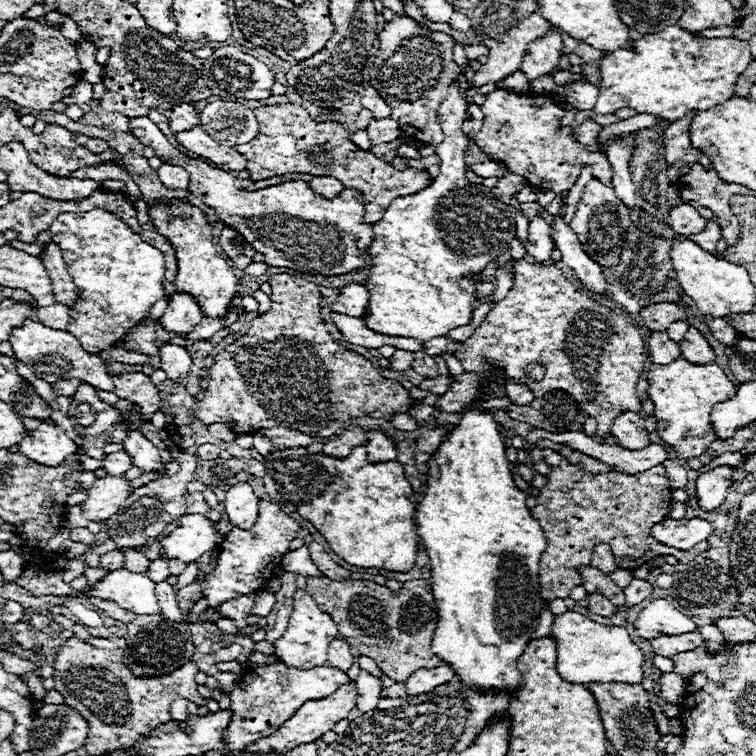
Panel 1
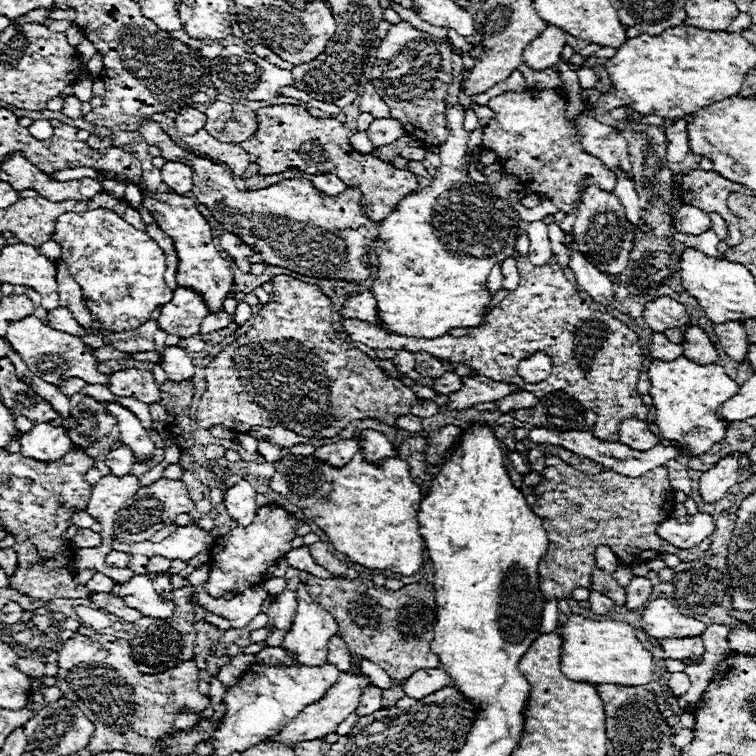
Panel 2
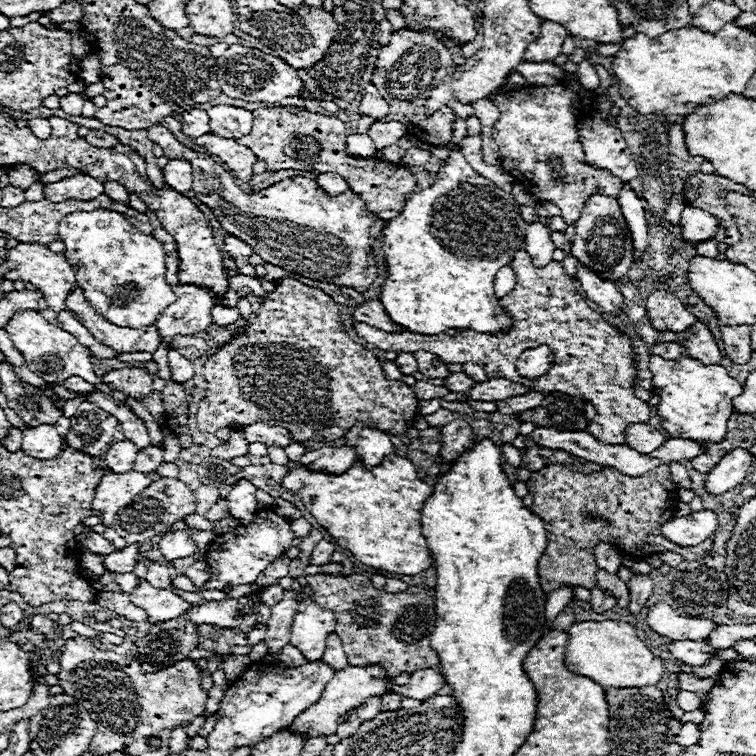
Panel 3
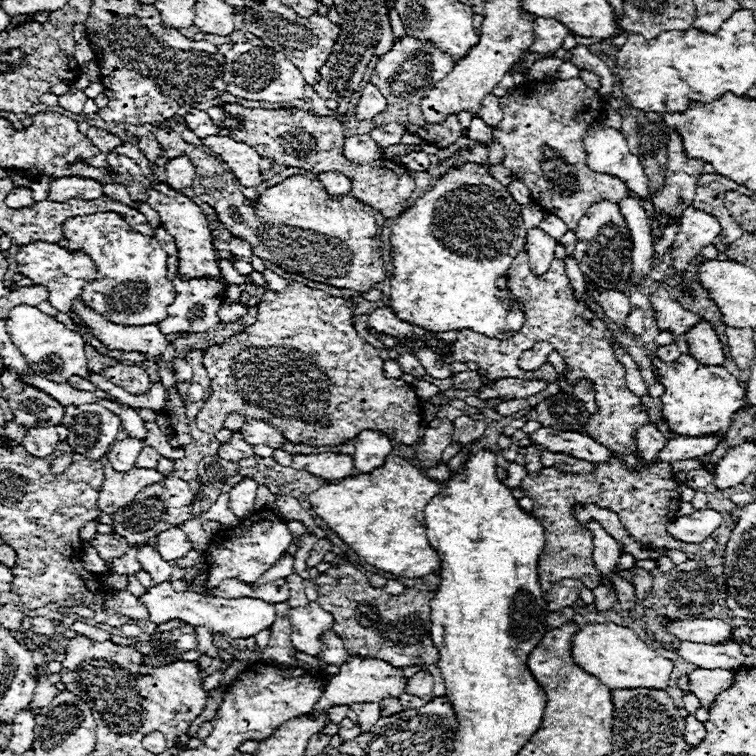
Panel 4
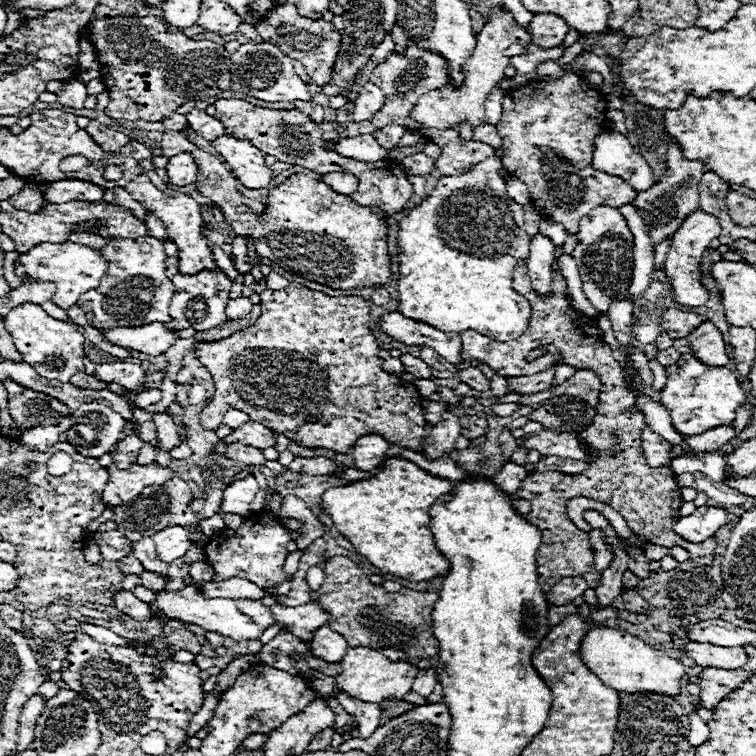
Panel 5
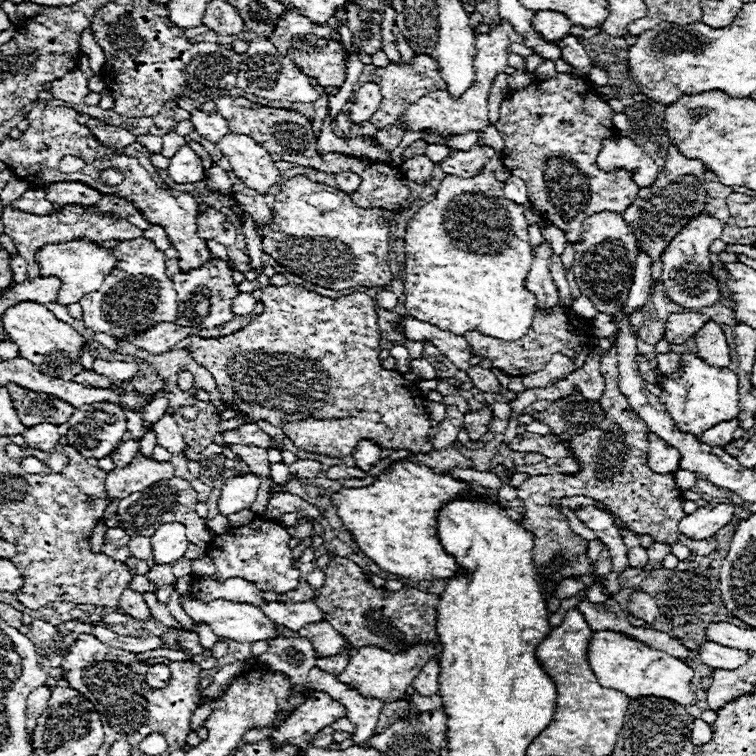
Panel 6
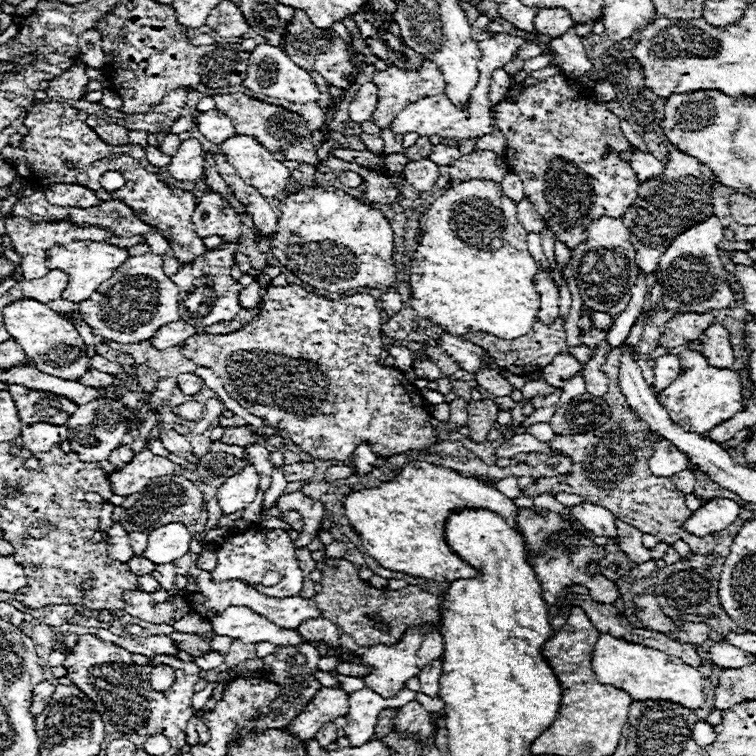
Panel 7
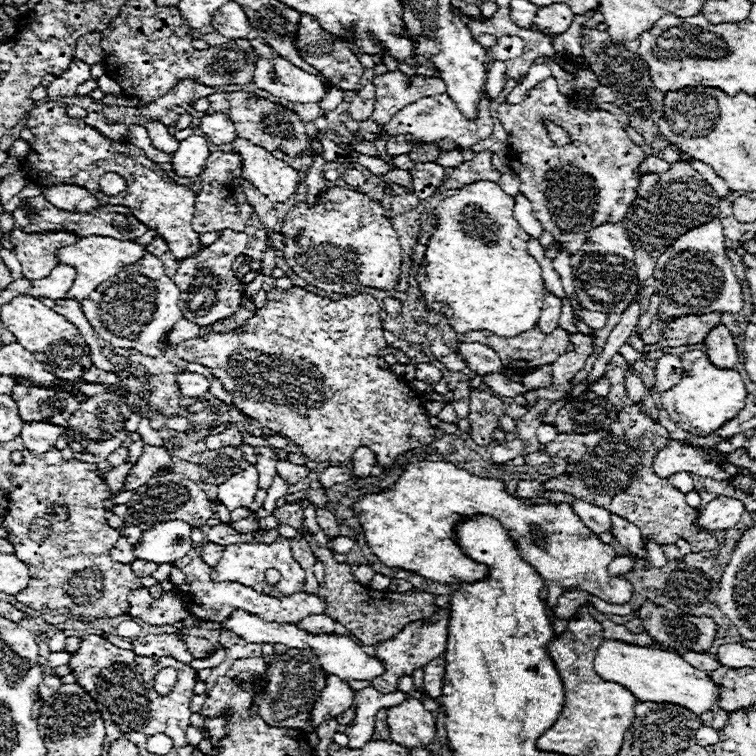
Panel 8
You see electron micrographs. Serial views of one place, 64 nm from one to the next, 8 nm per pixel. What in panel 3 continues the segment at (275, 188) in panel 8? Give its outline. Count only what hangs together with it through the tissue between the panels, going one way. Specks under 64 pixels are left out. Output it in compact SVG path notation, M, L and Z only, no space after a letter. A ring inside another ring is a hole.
M210 132L194 138L194 144L206 150L206 154L220 158L236 178L244 182L252 178L252 164L256 162L256 156L250 148L238 144L236 140L218 138L216 134L210 134Z

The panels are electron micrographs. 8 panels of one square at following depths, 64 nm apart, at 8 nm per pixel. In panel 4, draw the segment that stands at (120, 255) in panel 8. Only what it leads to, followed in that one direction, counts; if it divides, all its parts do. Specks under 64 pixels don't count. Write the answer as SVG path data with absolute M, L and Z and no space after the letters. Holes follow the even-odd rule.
M34 242L28 246L20 246L16 252L16 264L18 264L18 274L24 278L30 278L34 284L48 288L50 296L48 302L58 310L58 312L70 312L72 300L82 294L84 284L88 280L94 280L96 276L96 266L90 260L90 256L82 252L70 254L66 248L60 248L58 244L48 244L48 242Z

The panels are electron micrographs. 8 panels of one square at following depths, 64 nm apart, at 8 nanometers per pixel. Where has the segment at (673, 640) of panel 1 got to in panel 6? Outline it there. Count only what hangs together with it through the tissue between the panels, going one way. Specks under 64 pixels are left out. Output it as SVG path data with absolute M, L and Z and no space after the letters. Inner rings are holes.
M704 642L698 646L698 654L696 658L710 666L710 668L724 668L724 670L736 670L740 666L746 664L748 660L748 652L738 650L738 648L728 648L728 646L720 646L716 642Z

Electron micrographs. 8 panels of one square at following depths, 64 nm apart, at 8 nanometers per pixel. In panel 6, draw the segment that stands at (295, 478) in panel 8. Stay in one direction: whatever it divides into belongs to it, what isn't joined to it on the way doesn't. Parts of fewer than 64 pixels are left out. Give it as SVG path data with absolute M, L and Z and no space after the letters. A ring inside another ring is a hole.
M296 460L290 464L290 474L298 478L314 478L322 472L322 464L316 460Z

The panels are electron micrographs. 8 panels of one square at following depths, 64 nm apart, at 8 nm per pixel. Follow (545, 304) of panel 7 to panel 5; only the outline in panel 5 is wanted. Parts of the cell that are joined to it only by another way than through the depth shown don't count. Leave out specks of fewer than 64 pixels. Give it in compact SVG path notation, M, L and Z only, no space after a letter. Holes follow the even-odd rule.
M536 234L530 238L530 256L528 256L528 276L534 282L534 288L538 292L548 292L550 282L552 282L552 268L550 264L554 262L554 250L556 246L552 244L550 238Z

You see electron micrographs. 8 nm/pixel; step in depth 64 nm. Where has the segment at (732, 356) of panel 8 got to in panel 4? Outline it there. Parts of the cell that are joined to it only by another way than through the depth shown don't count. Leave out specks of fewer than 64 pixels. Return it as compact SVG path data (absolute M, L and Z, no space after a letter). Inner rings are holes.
M698 322L694 328L690 328L684 334L684 340L688 344L688 354L692 358L698 358L698 362L724 362L724 350L722 344L716 336L716 332L712 330L712 326L708 322Z

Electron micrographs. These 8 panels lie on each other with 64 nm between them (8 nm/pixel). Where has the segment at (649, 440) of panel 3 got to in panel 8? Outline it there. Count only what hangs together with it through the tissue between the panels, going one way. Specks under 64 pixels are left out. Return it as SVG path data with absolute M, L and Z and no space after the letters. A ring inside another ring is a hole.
M670 440L654 458L654 472L658 476L672 476L676 472L694 472L700 476L710 476L714 480L726 480L728 476L736 472L748 472L744 468L732 466L726 462L724 466L716 462L704 462L704 454L698 452L696 448L682 446L678 440Z

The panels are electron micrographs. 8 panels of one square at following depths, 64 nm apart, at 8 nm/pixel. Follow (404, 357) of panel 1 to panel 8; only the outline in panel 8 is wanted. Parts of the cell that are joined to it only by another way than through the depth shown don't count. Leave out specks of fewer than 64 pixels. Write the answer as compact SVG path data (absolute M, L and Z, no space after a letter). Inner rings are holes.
M426 362L416 364L416 380L424 380L428 384L436 384L440 378L442 378L442 370L436 368L434 364L426 364Z

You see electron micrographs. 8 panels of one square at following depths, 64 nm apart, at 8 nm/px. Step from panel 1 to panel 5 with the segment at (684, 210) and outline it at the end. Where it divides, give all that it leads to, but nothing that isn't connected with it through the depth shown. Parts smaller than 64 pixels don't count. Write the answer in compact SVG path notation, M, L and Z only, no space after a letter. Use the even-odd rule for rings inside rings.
M702 210L690 212L684 218L678 232L672 236L672 246L670 246L670 252L666 256L664 266L666 266L666 274L670 276L670 282L672 282L672 298L678 304L682 304L682 306L702 306L708 300L708 292L700 284L698 264L700 264L700 258L704 256L704 252L708 250L710 242L718 236L720 236L718 218L712 216L712 214L706 214Z

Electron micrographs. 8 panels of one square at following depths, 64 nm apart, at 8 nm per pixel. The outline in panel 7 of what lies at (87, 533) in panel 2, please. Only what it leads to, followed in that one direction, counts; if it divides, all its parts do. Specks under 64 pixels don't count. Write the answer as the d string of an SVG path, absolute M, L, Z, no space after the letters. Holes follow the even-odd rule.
M118 522L112 524L112 528L108 530L108 556L120 562L128 562L134 556L128 544L128 532Z

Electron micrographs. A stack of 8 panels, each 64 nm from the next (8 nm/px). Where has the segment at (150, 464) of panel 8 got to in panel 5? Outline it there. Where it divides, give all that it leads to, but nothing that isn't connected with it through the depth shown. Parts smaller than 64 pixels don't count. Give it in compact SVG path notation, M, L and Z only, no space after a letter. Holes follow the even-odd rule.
M134 464L128 470L118 470L114 466L108 468L108 482L102 494L102 504L106 508L116 508L124 502L134 500L142 488L152 486L152 484L162 484L170 480L174 474L170 468L160 468L160 466L140 466Z

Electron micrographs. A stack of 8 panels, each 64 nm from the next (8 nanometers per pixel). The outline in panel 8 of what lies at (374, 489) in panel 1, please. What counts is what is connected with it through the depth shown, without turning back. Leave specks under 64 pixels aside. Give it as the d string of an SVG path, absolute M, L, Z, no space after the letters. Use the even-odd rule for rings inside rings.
M414 462L410 464L404 474L396 480L394 486L378 492L378 494L366 494L358 498L352 506L354 516L358 518L360 526L364 528L364 538L370 548L370 552L390 568L402 568L408 572L416 572L428 580L440 582L440 584L456 584L456 582L476 582L486 576L486 566L476 564L464 552L458 548L456 538L454 538L454 524L464 518L464 516L474 516L474 514L490 514L496 520L500 520L510 536L518 542L520 554L524 554L524 560L542 576L548 596L546 604L556 606L558 598L565 589L576 586L608 604L626 604L632 596L632 584L626 578L620 576L608 576L606 566L608 562L616 556L614 548L610 544L602 544L594 532L590 532L580 518L572 512L570 504L526 504L524 500L510 496L504 492L504 482L502 480L492 480L492 478L478 478L466 470L456 468L450 462ZM530 524L542 524L536 536L530 540Z

